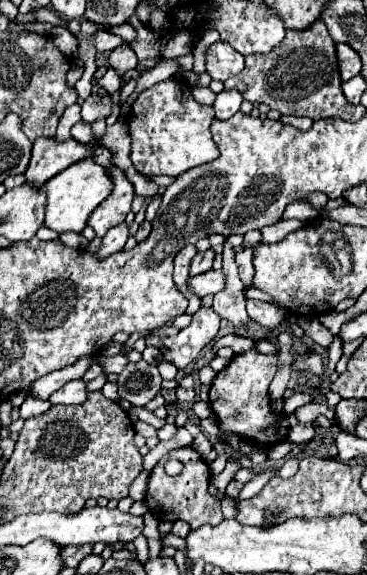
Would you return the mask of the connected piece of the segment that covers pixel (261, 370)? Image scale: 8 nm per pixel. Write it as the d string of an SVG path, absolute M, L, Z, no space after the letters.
M255 350L251 352L243 352L233 356L233 360L229 362L229 366L219 372L211 384L211 392L209 392L209 402L213 412L217 414L221 428L227 432L233 432L237 436L243 436L255 444L263 444L263 446L271 446L275 442L281 442L287 436L289 424L283 418L283 414L275 414L269 404L269 384L275 376L277 370L277 356L271 354L259 354Z

